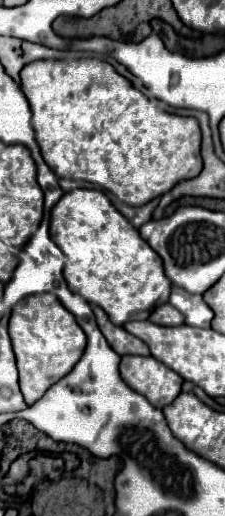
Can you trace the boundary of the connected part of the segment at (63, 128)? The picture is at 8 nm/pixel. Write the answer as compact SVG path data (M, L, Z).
M99 59L33 61L23 67L21 89L33 111L33 129L41 155L57 177L99 185L127 205L139 207L171 191L179 181L197 177L201 161L201 129L193 117L177 117L157 109L139 89Z

